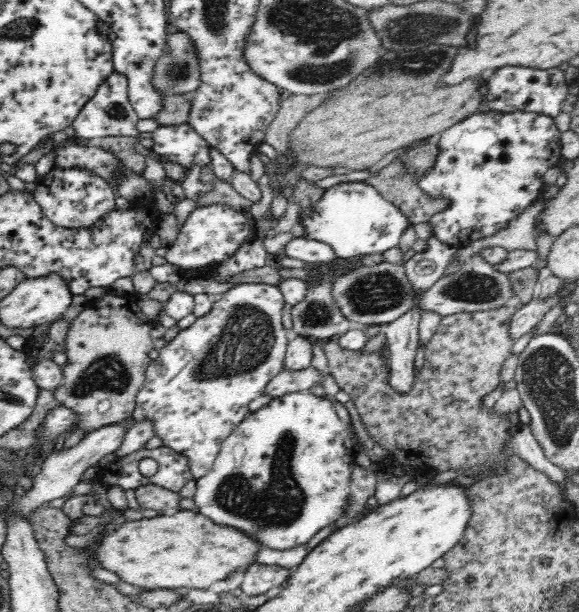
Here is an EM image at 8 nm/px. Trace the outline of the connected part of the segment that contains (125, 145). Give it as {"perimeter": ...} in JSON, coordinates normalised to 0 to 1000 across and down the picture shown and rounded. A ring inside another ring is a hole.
{"perimeter":[[[181,222],[166,224],[154,229],[161,239],[174,239],[188,248],[195,248],[219,275],[231,283],[247,286],[247,279],[252,275],[250,255],[247,255],[233,240],[240,230],[247,240],[261,242],[264,235],[264,225],[233,225],[219,222]]]}

